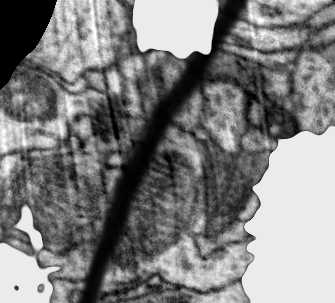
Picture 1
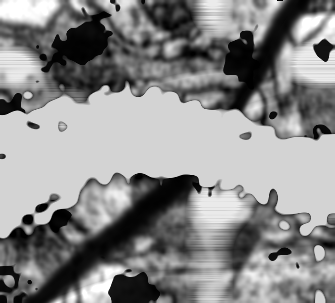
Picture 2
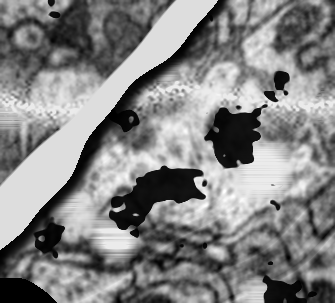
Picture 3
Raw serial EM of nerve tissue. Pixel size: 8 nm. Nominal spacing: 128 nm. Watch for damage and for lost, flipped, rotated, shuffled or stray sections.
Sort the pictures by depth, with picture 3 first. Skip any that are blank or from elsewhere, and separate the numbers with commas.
3, 2, 1

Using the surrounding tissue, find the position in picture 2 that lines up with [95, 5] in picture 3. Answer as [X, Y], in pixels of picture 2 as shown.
[230, 265]

